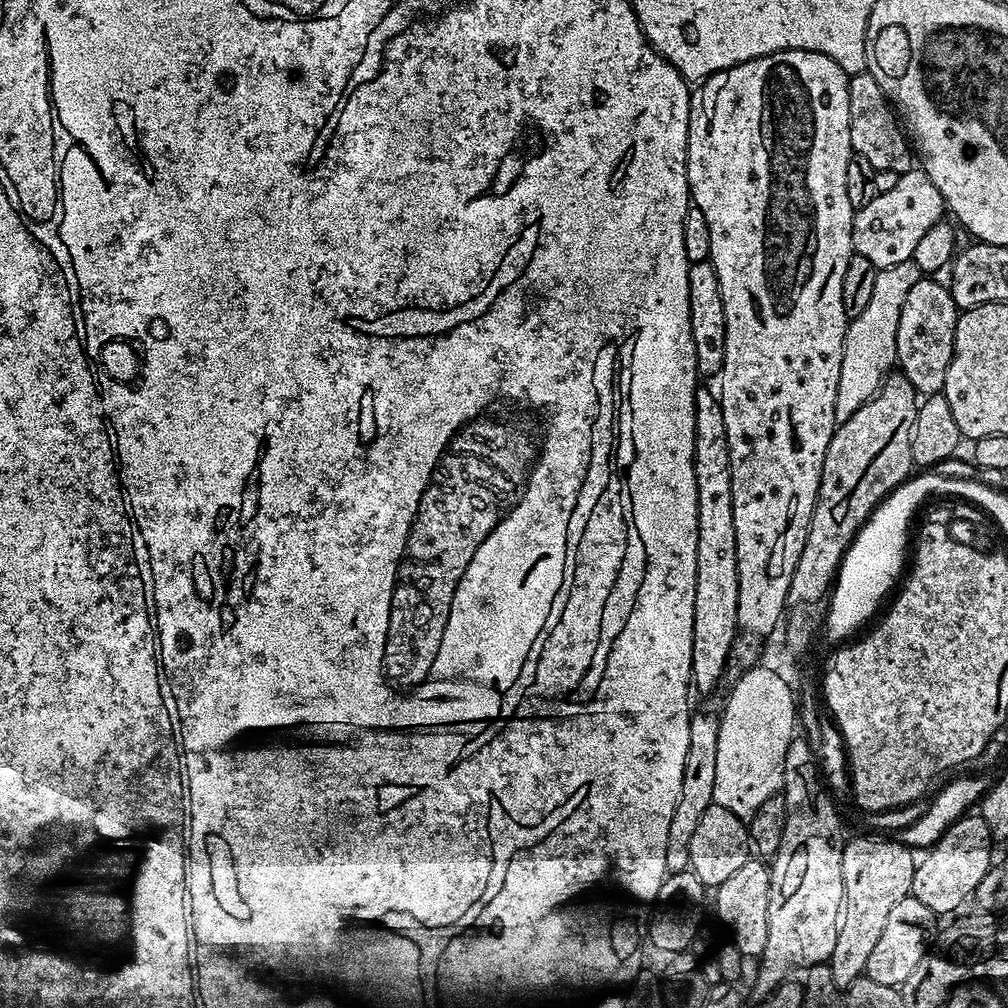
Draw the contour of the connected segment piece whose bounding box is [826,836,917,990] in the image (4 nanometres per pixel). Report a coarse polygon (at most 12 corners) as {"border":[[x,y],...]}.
{"border":[[899,839],[848,840],[840,929],[837,989],[866,973],[917,861]]}

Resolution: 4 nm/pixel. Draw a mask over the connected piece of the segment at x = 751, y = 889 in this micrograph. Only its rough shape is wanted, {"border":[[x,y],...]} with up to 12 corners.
{"border":[[760,858],[714,889],[716,916],[745,958],[766,950],[769,865]]}

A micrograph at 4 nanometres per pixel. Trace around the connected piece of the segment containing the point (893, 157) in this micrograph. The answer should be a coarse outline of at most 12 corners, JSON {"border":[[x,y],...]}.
{"border":[[867,70],[849,76],[850,142],[877,173],[913,171],[913,145]]}

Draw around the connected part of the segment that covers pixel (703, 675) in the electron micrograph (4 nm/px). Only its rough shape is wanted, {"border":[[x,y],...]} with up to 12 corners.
{"border":[[696,389],[692,684],[713,693],[738,639],[730,446]]}

